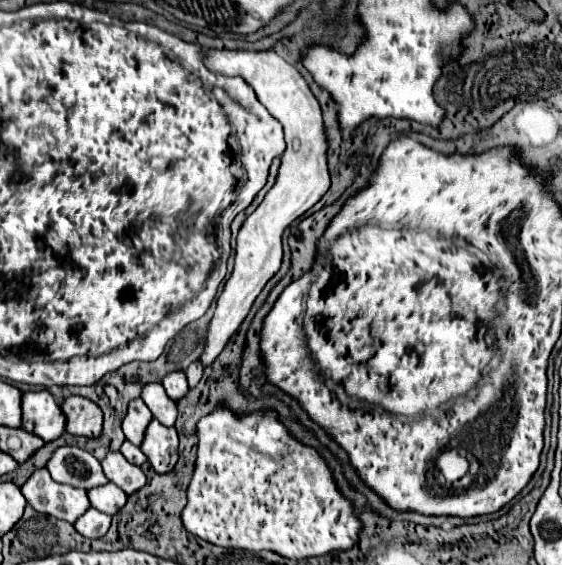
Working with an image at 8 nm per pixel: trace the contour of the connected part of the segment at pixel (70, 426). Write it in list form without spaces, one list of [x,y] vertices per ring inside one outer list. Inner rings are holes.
[[[67,396],[61,404],[61,410],[67,416],[65,428],[69,434],[87,438],[95,438],[101,434],[103,412],[95,402],[83,396]]]

